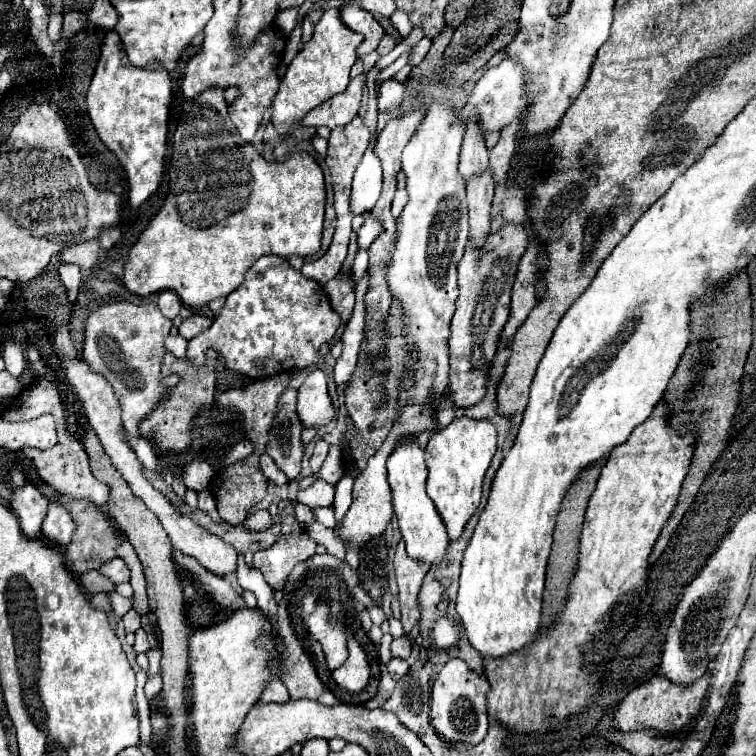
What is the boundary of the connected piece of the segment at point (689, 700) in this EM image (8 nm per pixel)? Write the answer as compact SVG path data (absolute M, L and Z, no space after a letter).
M710 670L690 684L676 684L662 674L656 674L650 680L646 680L644 684L640 684L628 692L628 696L620 702L620 706L614 714L614 726L624 732L638 730L638 728L654 728L658 732L670 732L670 734L680 732L694 716L700 714L702 700L706 696L710 680L712 680Z

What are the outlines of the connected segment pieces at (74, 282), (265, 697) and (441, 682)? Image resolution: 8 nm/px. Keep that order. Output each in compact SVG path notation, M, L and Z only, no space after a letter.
M62 264L58 268L58 274L60 274L60 280L68 292L68 300L70 302L76 302L76 296L78 296L78 288L80 288L80 282L82 282L82 272L76 264Z
M276 680L276 682L268 684L268 690L264 690L260 704L264 704L264 702L280 702L282 704L282 702L288 702L288 700L290 700L288 688L280 680Z
M450 658L442 666L430 696L430 722L436 734L446 738L448 742L466 742L470 746L478 744L490 728L490 718L486 710L488 690L490 690L490 684L486 676L470 670L464 660Z

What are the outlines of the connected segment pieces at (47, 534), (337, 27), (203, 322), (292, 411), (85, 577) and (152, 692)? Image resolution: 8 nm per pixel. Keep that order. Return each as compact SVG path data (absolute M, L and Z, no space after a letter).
M50 504L48 516L44 518L44 526L42 526L42 536L50 544L66 548L72 540L74 530L76 530L76 524L74 524L72 516L68 514L68 510L60 504Z
M328 8L318 24L314 26L312 38L288 64L286 76L280 82L280 90L272 102L272 124L278 132L300 122L312 108L332 98L338 92L344 92L350 82L350 68L356 62L356 48L362 42L362 34L352 32L340 18L338 8Z
M192 314L190 318L186 318L186 320L180 324L178 332L180 332L180 336L184 336L186 340L190 340L192 336L198 336L200 332L204 332L210 324L212 324L212 318L202 316L202 314Z
M288 388L280 396L280 410L270 430L270 440L266 452L272 456L276 466L288 476L292 482L302 468L304 444L302 444L302 422L296 414L296 390Z
M98 570L84 572L79 580L80 584L84 586L84 590L90 592L90 594L96 594L96 592L112 592L114 590L114 584L108 578L104 578Z
M156 674L156 676L148 678L148 682L146 682L146 686L144 686L144 692L146 692L146 698L148 698L150 702L158 696L160 690L162 690L162 676Z

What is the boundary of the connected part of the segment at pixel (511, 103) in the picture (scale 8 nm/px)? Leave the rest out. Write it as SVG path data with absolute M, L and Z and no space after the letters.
M506 58L498 66L488 68L486 74L476 82L468 98L468 104L462 108L462 118L468 120L472 114L476 114L480 118L480 124L484 126L484 132L490 132L510 124L512 120L518 120L526 104L528 104L528 98L526 98L524 66L520 66L520 62L514 58Z

